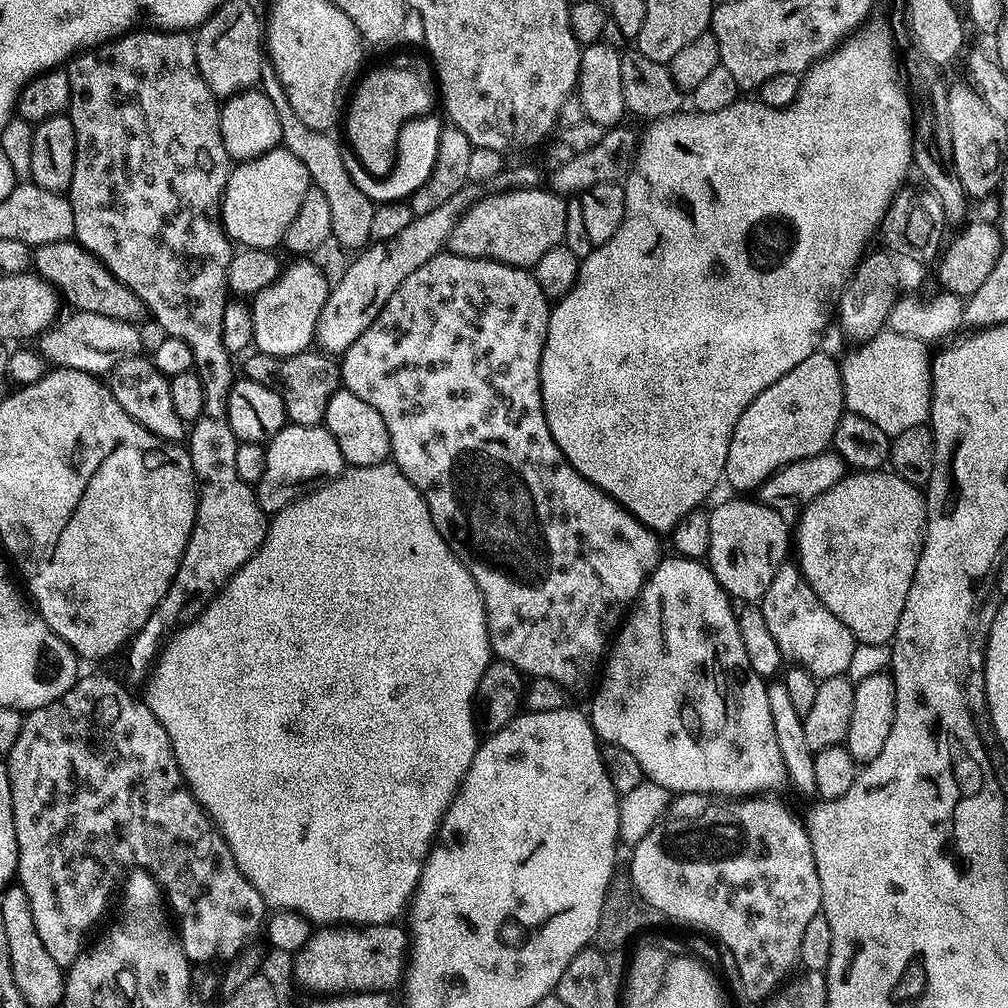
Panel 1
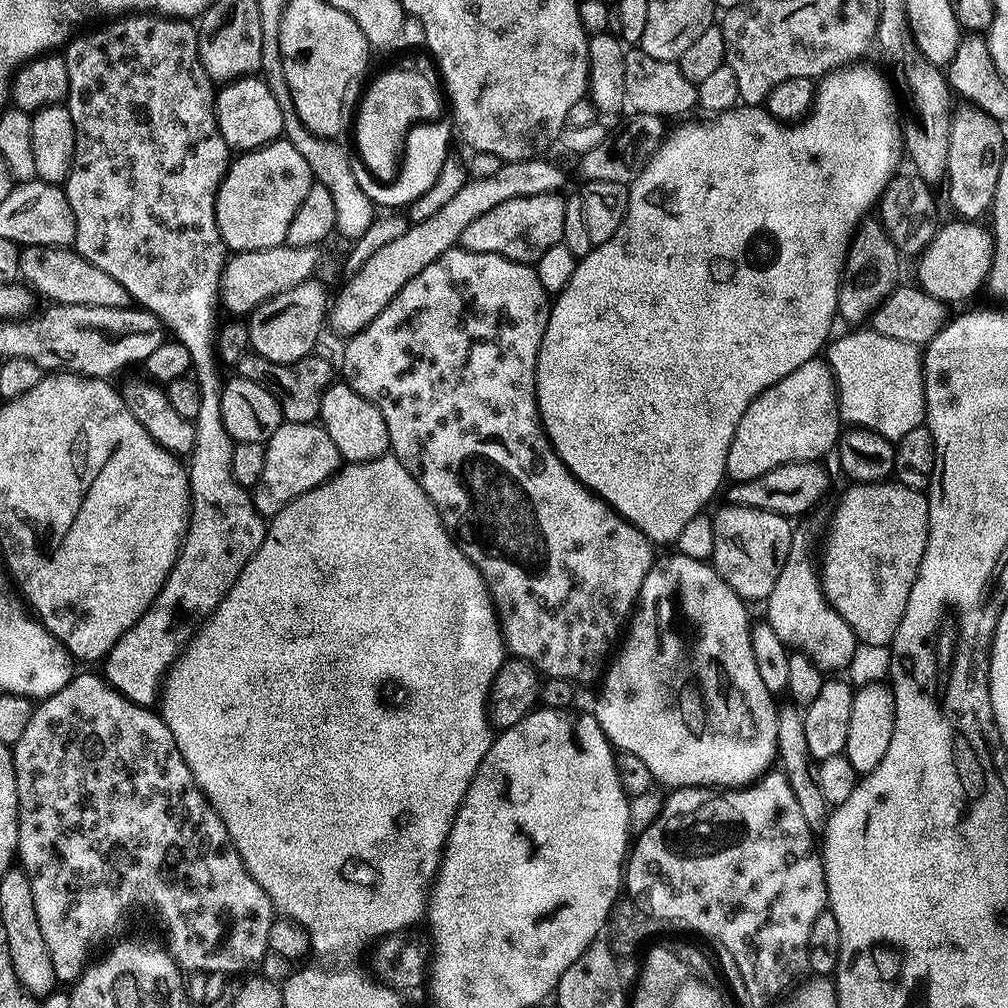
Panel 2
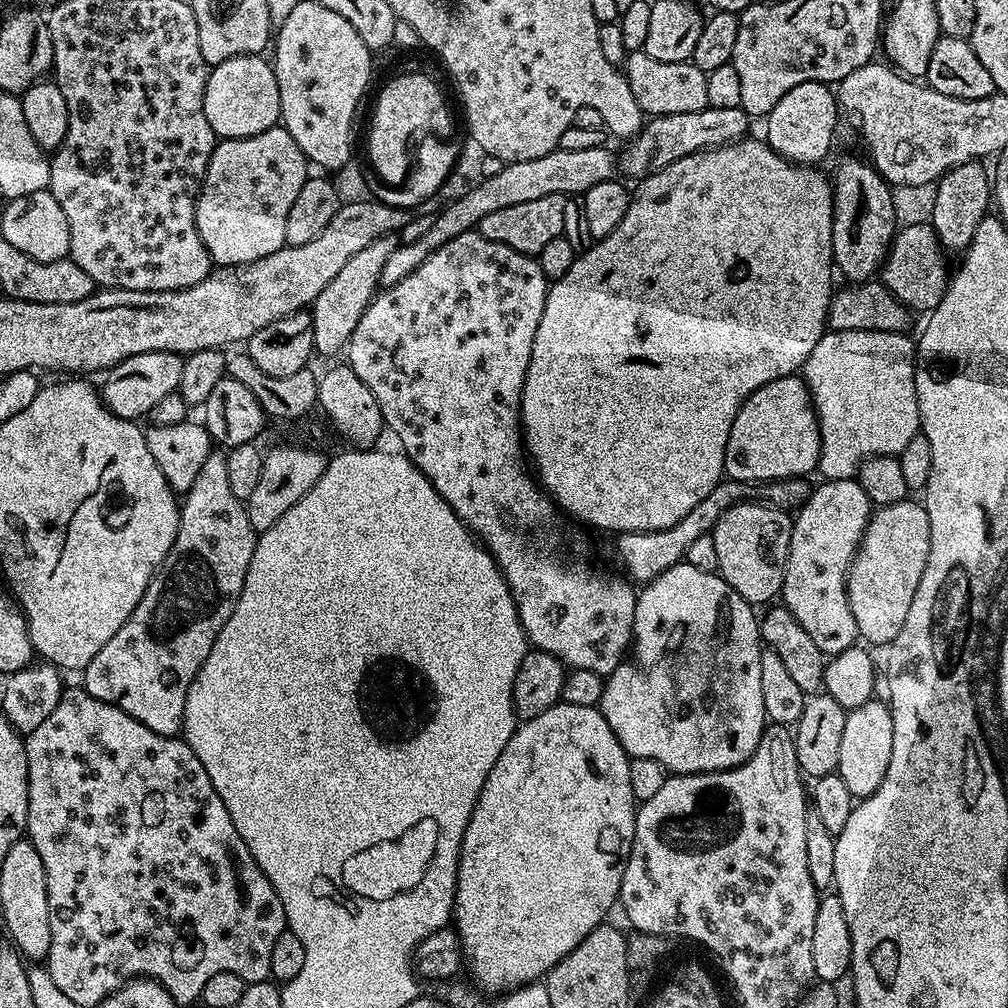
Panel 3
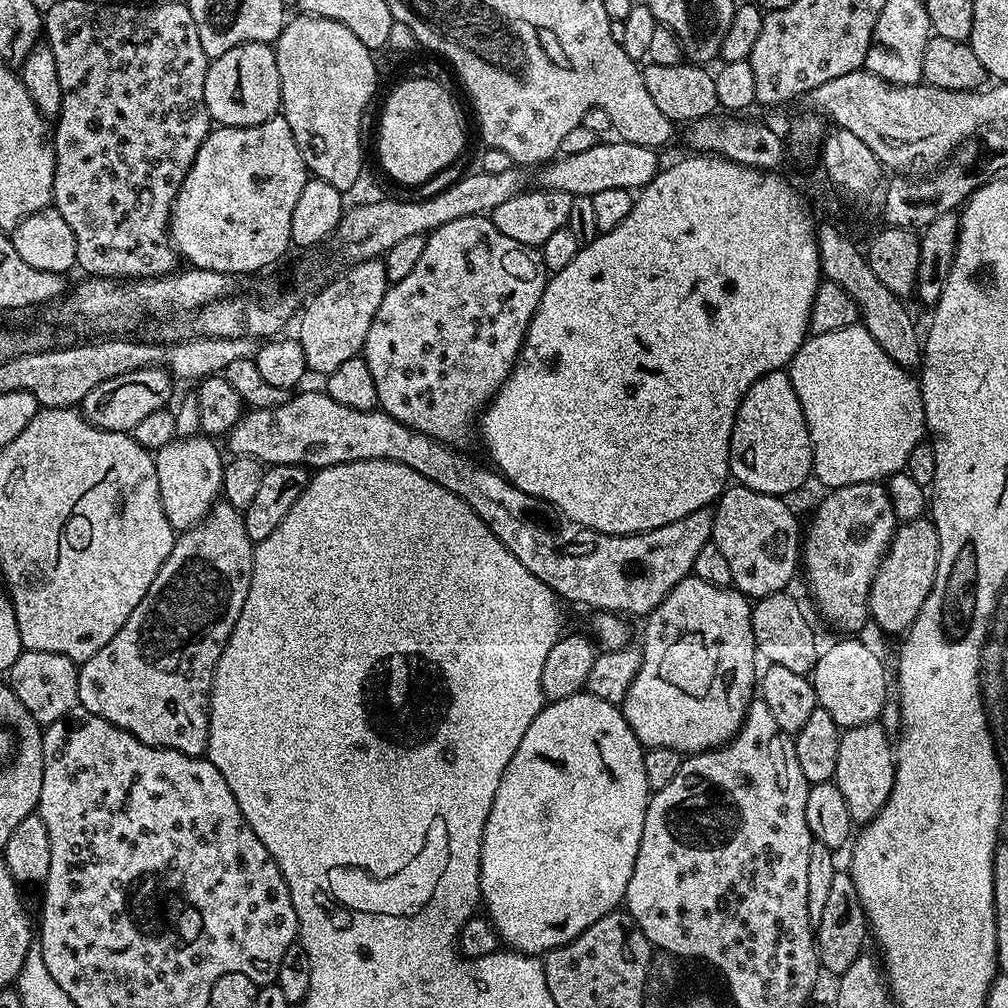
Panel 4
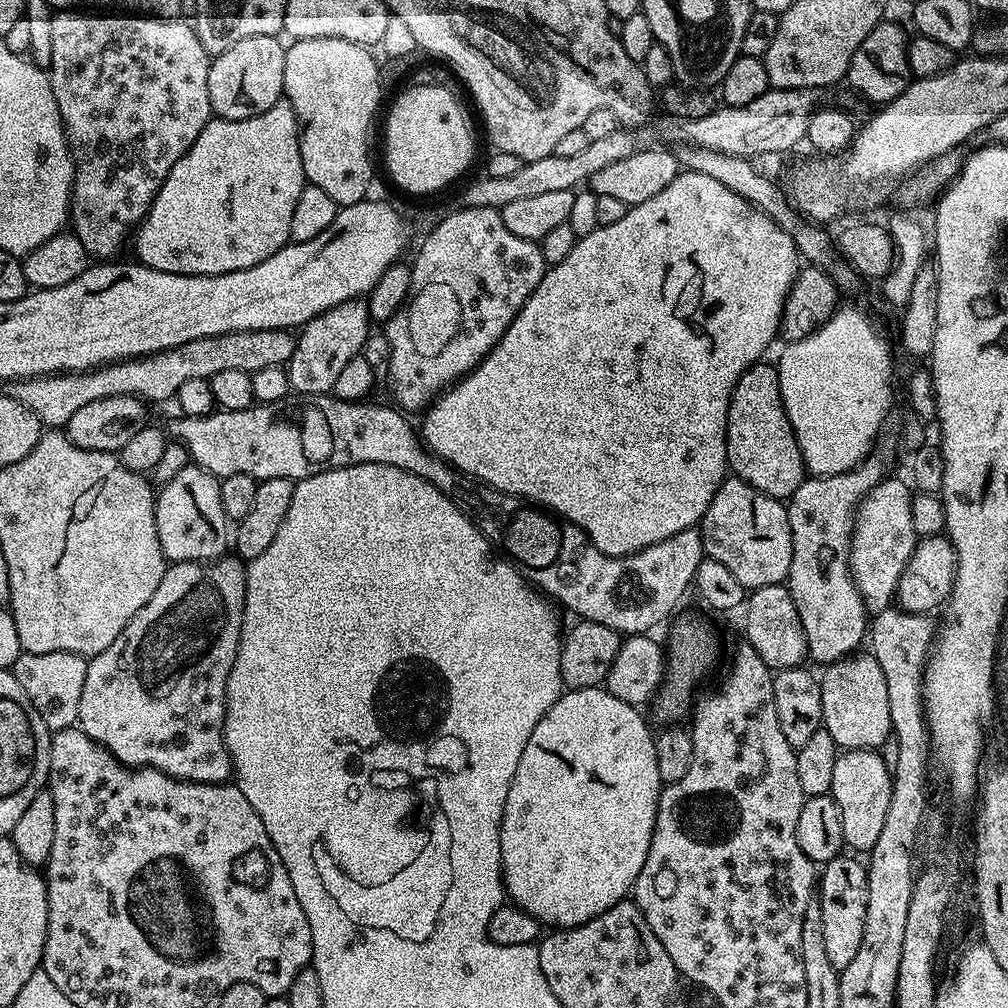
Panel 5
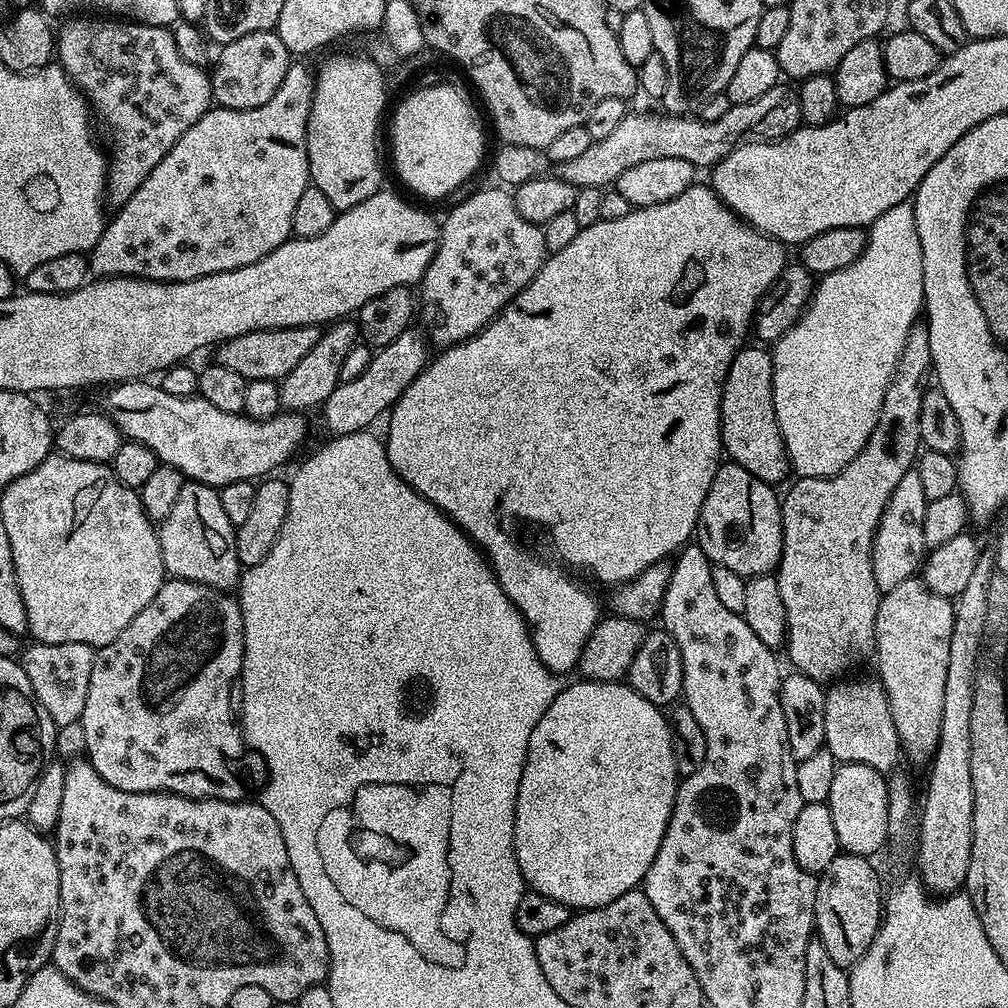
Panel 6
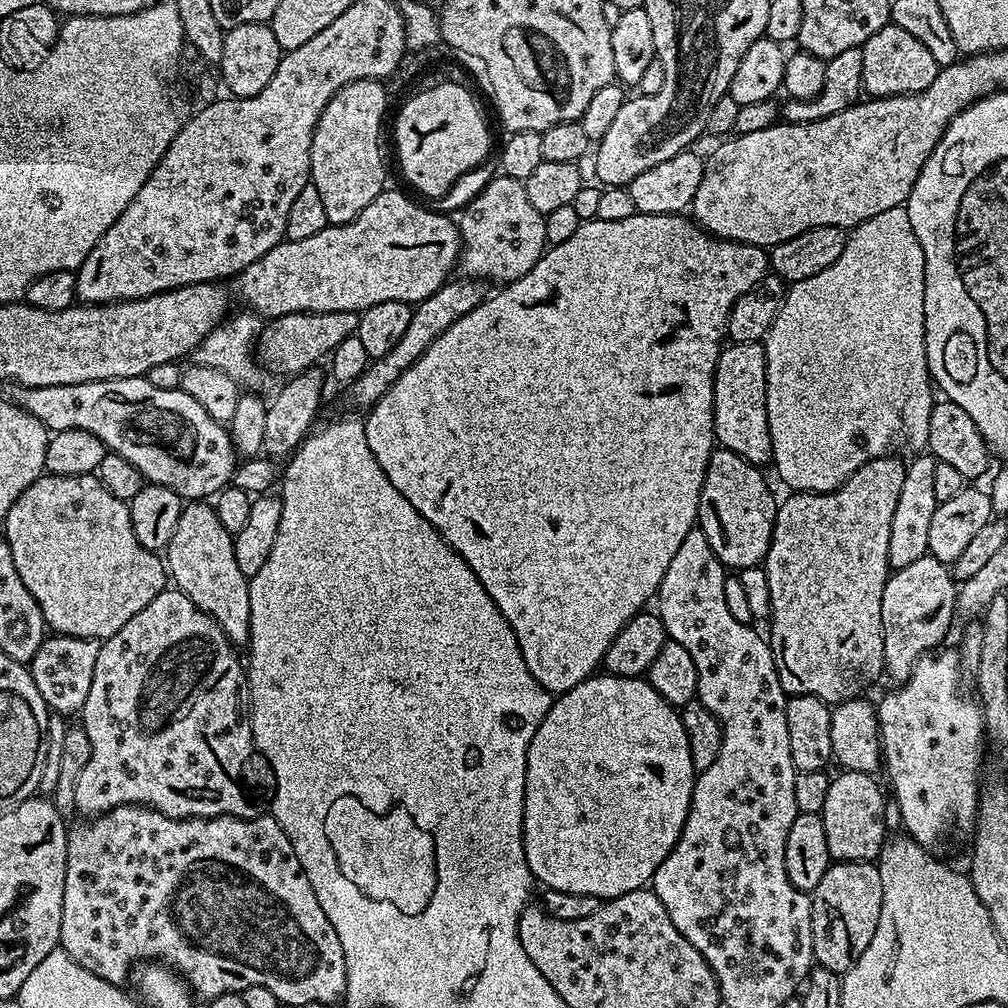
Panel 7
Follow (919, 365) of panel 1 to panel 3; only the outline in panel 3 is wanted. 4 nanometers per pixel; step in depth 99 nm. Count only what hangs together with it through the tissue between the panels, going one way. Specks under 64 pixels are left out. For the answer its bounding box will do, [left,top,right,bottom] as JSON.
[802,330,920,480]

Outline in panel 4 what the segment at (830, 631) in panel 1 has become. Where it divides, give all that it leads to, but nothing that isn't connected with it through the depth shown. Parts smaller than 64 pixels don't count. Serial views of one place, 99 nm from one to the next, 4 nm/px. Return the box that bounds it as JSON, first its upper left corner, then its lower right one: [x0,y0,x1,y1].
[802,483,898,634]

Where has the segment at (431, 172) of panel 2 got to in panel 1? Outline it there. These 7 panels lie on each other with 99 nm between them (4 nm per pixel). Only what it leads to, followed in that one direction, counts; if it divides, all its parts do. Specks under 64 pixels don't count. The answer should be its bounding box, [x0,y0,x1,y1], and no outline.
[342,114,442,203]

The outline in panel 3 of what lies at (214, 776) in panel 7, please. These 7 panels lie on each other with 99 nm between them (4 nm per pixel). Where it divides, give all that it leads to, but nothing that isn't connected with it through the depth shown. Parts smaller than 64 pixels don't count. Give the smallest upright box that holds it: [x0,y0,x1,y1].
[82,450,257,736]

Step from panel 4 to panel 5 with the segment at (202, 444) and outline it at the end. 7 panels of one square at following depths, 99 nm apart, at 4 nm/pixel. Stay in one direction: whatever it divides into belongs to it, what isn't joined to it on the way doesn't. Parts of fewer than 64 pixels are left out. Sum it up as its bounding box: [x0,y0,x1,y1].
[156,462,230,562]

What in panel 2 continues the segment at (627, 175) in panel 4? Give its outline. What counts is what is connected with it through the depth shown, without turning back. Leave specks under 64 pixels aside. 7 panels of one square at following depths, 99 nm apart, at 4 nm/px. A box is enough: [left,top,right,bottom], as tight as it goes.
[330,158,564,338]

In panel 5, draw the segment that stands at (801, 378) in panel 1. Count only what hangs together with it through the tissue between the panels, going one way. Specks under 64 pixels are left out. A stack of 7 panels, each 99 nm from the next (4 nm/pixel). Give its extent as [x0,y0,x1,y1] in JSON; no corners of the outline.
[726,362,806,498]

